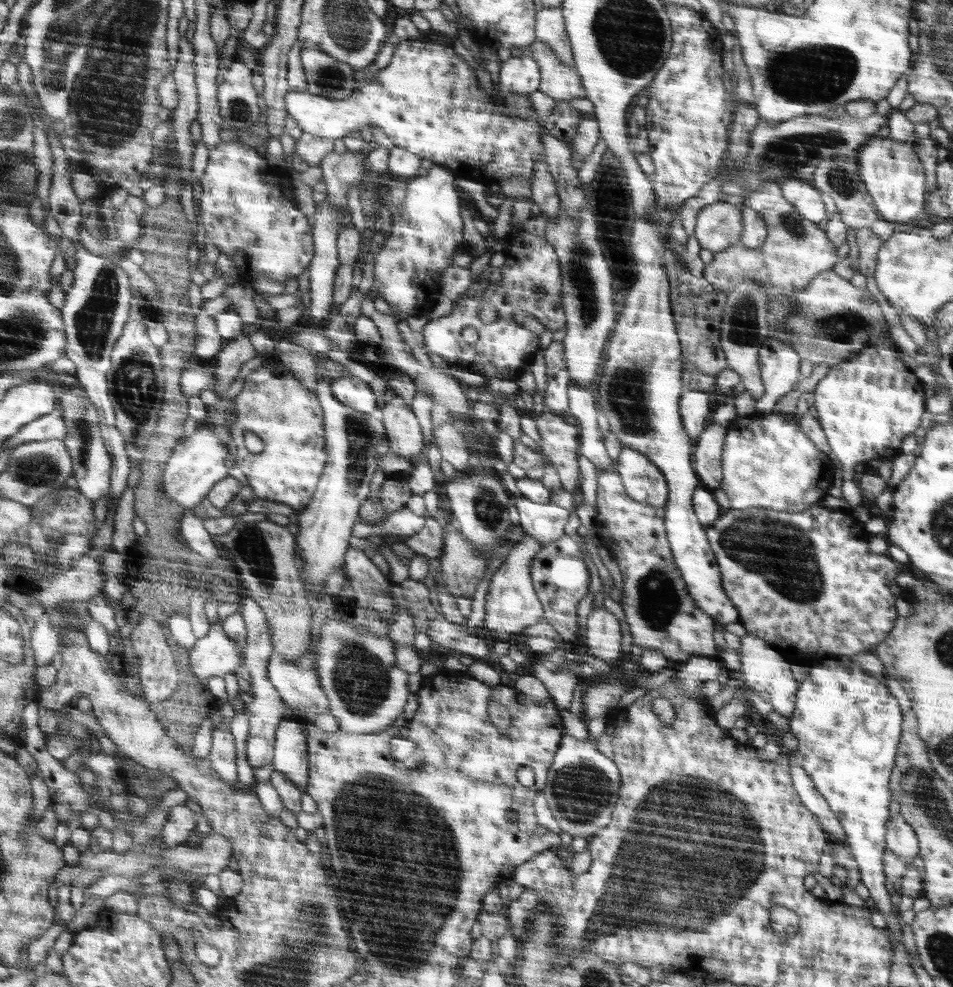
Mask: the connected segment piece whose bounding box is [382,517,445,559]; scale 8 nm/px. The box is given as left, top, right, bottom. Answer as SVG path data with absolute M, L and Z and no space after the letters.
M426 517L426 525L415 536L403 539L396 536L382 536L386 539L383 545L391 547L392 541L404 542L416 553L429 559L438 559L444 555L445 532L440 524L431 517Z

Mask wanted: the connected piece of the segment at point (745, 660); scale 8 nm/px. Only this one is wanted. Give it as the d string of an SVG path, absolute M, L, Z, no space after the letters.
M745 634L740 640L740 650L738 650L740 661L742 663L742 681L744 686L750 686L760 698L763 698L778 714L789 717L795 712L795 697L798 682L790 674L790 664L778 654L778 651L772 650L768 642L764 642L758 636Z

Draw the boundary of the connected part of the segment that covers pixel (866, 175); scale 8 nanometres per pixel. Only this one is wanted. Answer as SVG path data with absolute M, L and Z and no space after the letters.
M874 136L864 146L858 148L858 168L861 180L869 193L872 206L885 220L908 222L918 218L926 206L926 182L924 166L908 141L890 140L888 136Z

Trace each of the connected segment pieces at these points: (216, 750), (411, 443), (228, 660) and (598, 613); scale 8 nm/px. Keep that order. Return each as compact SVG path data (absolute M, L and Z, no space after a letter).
M222 722L215 728L214 746L209 760L212 760L214 770L226 784L236 786L236 738L230 722Z
M390 393L379 415L387 432L392 432L392 444L388 452L410 459L412 455L423 450L424 433L421 424L412 407L404 399L395 393Z
M213 625L210 632L191 649L192 668L200 681L207 685L212 677L224 678L232 672L243 673L244 651L222 626Z
M602 605L591 610L586 622L588 654L607 663L621 658L622 633L618 618Z

